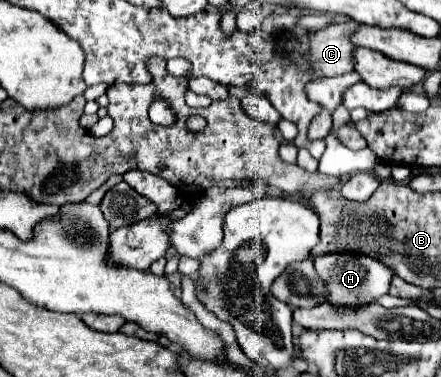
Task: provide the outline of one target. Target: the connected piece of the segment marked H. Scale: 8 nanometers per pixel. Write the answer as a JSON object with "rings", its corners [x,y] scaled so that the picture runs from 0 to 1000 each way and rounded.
{"rings":[[[755,671],[714,687],[714,714],[723,735],[737,745],[746,772],[746,798],[764,809],[814,809],[814,804],[846,804],[859,782],[882,772],[882,745],[891,719],[878,714],[855,687],[805,676],[805,671]]]}

